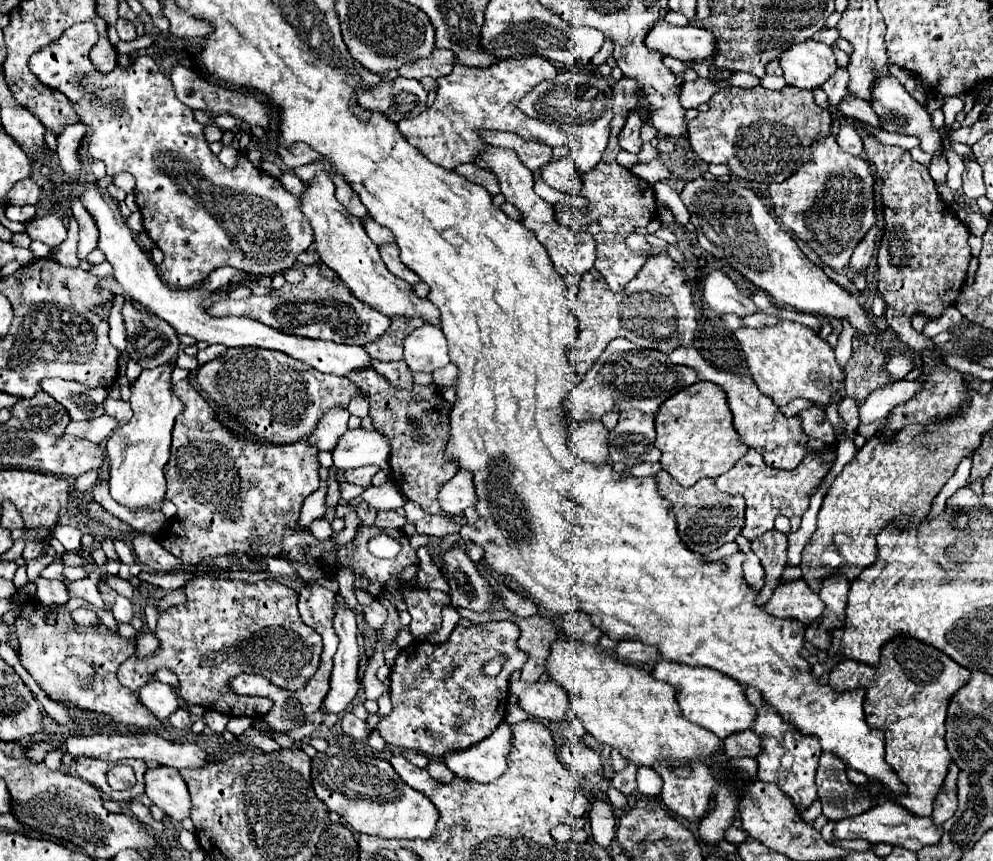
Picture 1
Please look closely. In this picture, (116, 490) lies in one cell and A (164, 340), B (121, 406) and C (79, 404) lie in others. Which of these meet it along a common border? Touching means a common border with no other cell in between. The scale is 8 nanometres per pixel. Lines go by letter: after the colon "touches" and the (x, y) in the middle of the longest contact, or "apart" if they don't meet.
A: touches (157, 366)
B: touches (132, 413)
C: apart

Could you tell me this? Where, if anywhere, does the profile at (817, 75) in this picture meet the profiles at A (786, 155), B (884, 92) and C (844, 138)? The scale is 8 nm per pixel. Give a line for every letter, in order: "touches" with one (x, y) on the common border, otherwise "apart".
A: touches (804, 88)
B: apart
C: apart

